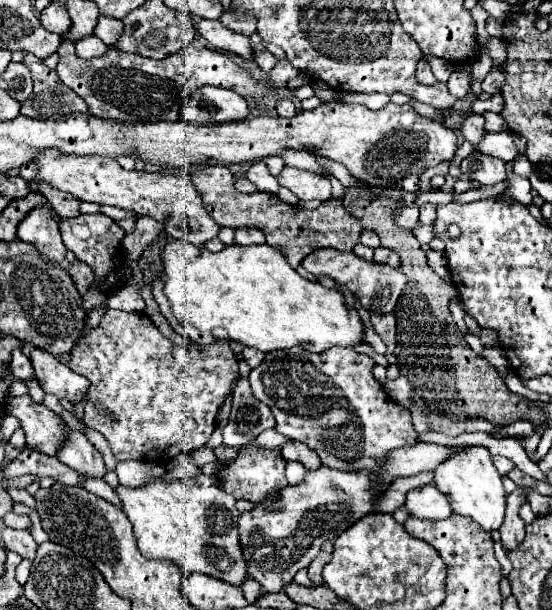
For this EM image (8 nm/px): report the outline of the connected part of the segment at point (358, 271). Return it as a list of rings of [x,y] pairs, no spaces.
[[[334,248],[314,250],[310,256],[302,260],[302,266],[314,276],[328,276],[334,282],[344,284],[360,300],[360,304],[372,314],[390,314],[396,308],[396,302],[406,286],[406,276],[400,270],[390,268],[386,264],[366,262],[358,258],[354,252],[338,252]]]

